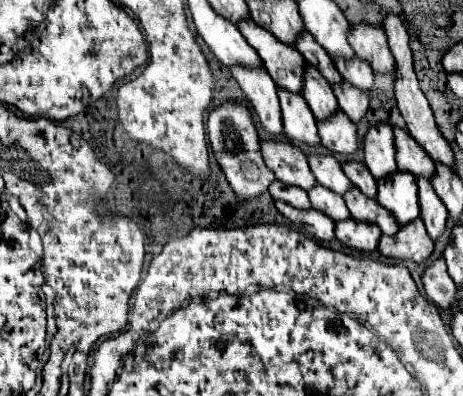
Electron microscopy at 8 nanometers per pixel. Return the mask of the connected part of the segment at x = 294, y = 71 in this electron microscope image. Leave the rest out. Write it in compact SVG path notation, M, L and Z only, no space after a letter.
M251 19L243 21L239 25L239 31L247 39L247 43L259 53L263 59L263 65L277 87L289 91L289 93L301 93L303 91L303 69L305 61L299 55L299 51L291 45L283 45L281 41L275 41L271 33L265 29L259 29Z

